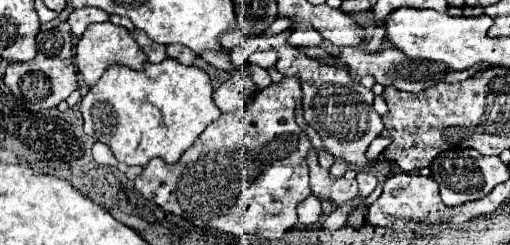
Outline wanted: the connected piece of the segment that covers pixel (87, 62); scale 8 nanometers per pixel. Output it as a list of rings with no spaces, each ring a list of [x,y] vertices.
[[[94,23],[80,37],[80,41],[76,45],[76,57],[74,57],[74,61],[76,61],[80,77],[88,85],[94,85],[106,73],[106,69],[112,67],[112,65],[124,65],[124,67],[130,67],[134,71],[142,71],[144,65],[148,63],[148,57],[140,49],[140,45],[132,39],[132,35],[128,33],[126,27],[112,25],[112,23]]]

